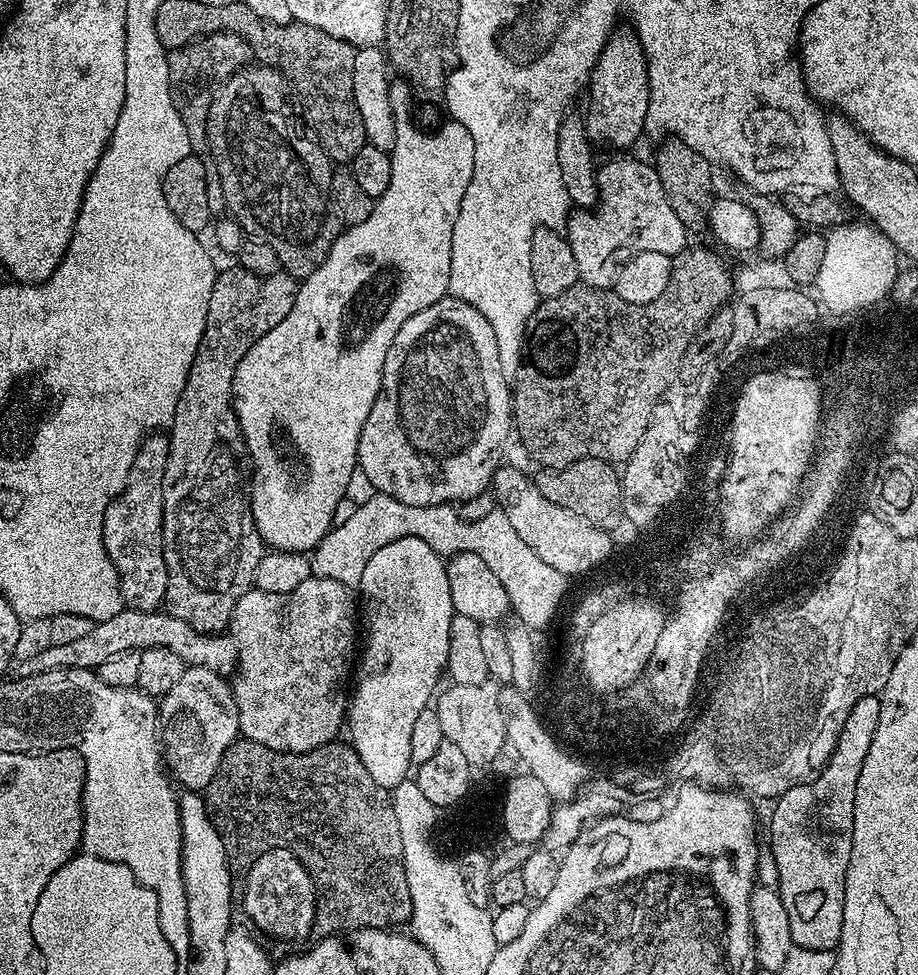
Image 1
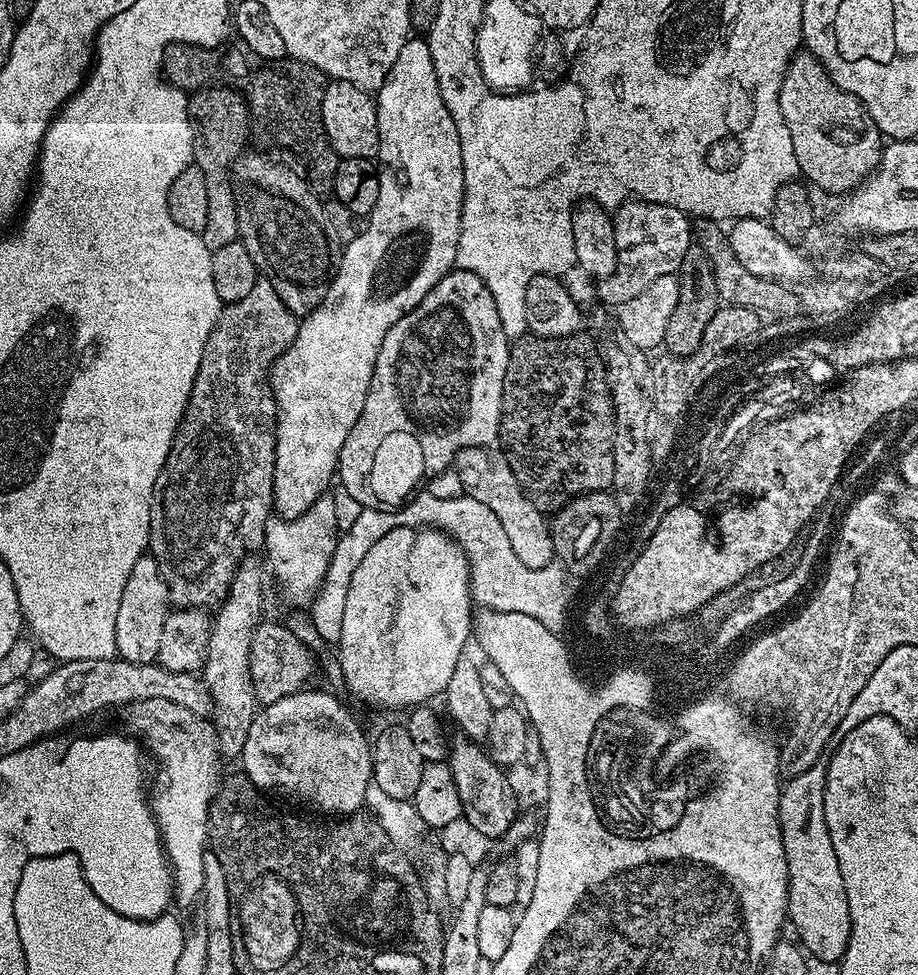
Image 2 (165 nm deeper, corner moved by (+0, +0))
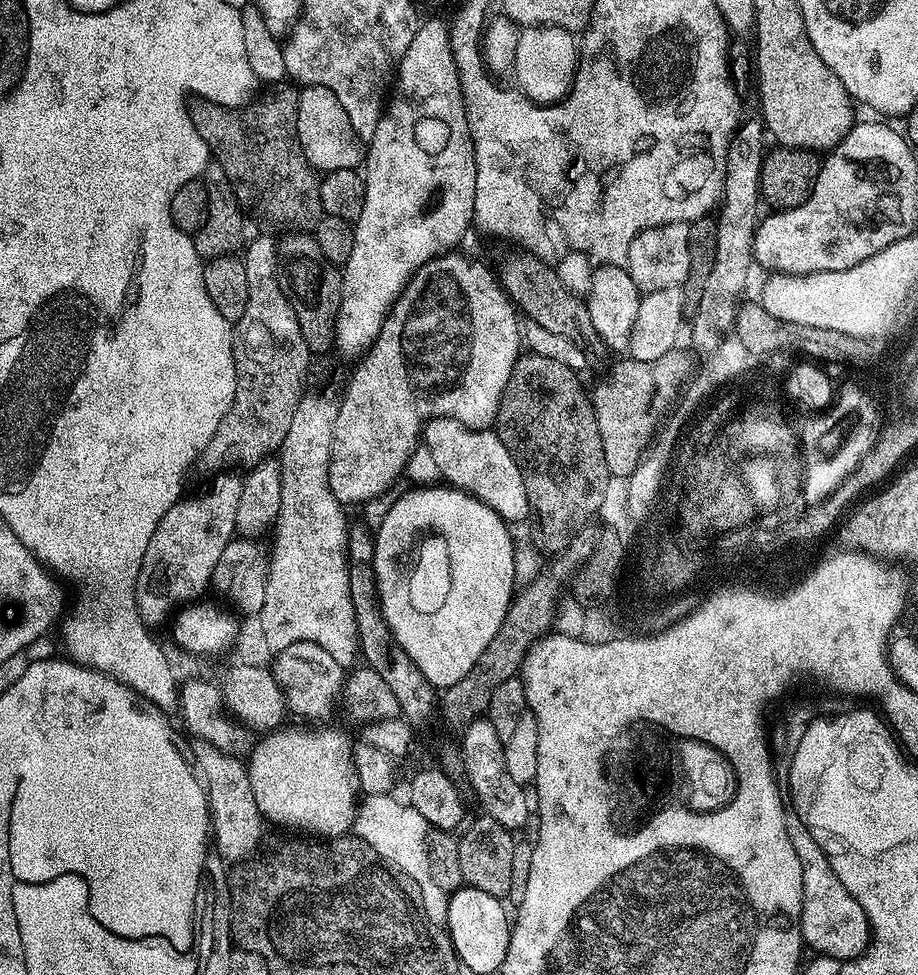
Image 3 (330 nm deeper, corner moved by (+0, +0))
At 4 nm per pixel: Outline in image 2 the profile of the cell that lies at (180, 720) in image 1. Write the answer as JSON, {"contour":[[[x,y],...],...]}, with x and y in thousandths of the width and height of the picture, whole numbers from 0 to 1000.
{"contour":[[[271,576],[263,577],[253,594],[248,612],[234,629],[231,653],[224,667],[220,686],[222,703],[231,713],[233,746],[240,757],[240,769],[245,776],[260,776],[268,761],[275,738],[281,729],[281,719],[272,695],[272,663],[277,646],[285,639],[283,627],[288,624],[288,603],[283,600],[283,587]]]}

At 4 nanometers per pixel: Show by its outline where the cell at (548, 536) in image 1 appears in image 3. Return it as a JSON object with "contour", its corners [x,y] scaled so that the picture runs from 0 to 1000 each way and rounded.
{"contour":[[[479,428],[465,433],[460,451],[468,459],[480,489],[489,497],[522,511],[551,535],[578,524],[568,483],[539,442],[515,441],[497,430]]]}

